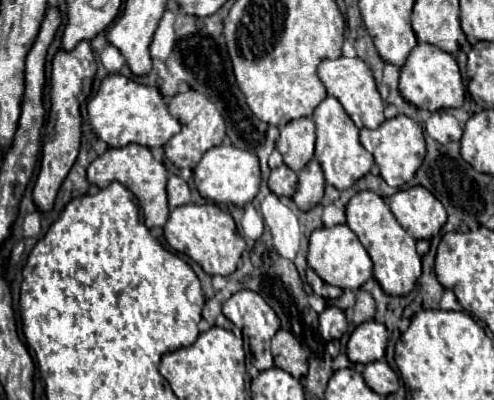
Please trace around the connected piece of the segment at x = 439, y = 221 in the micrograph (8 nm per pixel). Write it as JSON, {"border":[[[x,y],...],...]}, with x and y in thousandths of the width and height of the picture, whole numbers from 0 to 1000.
{"border":[[[856,468],[804,478],[796,493],[787,493],[787,523],[808,563],[844,603],[889,588],[905,553],[893,503]]]}

